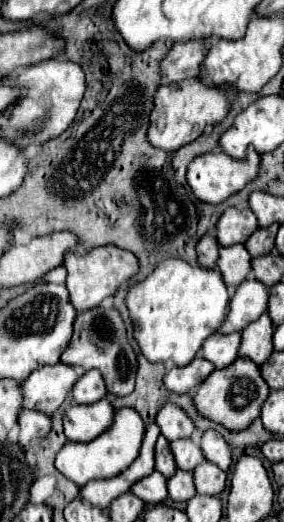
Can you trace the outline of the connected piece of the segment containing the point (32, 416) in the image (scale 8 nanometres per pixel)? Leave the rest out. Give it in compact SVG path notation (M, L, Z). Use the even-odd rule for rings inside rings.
M21 410L17 422L19 422L19 428L21 428L17 444L21 448L25 448L31 440L41 438L43 434L47 434L51 430L51 418L45 416L45 414L39 414L35 410Z

